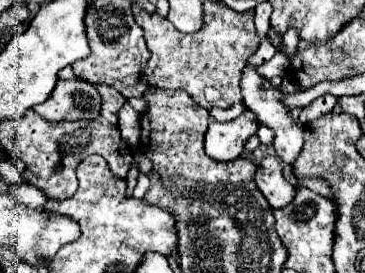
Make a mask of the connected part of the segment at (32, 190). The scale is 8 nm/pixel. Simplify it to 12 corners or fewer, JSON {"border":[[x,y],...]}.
{"border":[[20,185],[16,197],[22,205],[38,209],[48,197],[34,185]]}

